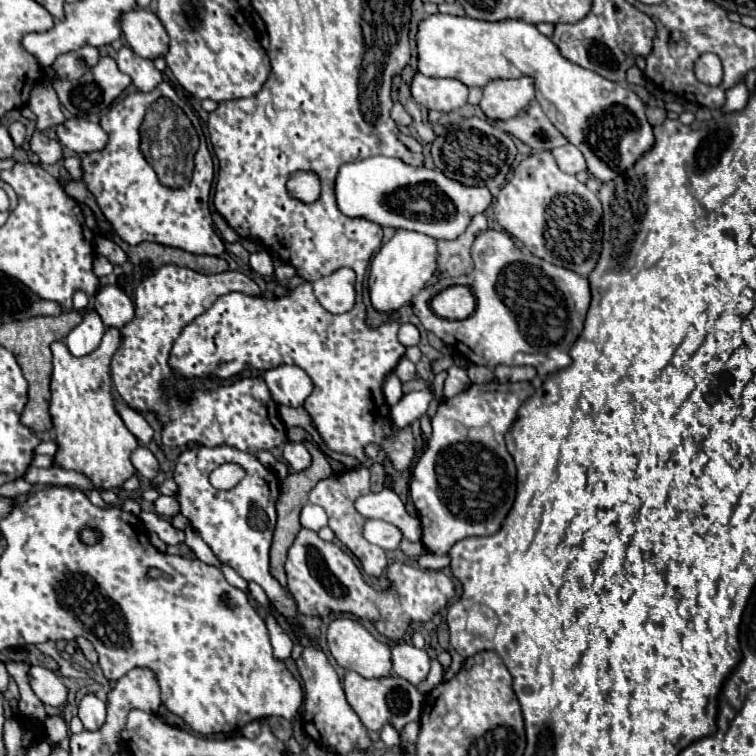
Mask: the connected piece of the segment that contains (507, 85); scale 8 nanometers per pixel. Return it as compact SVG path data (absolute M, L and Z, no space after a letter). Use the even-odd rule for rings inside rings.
M521 76L521 78L507 78L507 80L491 80L487 86L483 86L483 98L481 98L481 108L487 114L487 118L497 120L497 118L511 118L535 96L535 84L531 76Z

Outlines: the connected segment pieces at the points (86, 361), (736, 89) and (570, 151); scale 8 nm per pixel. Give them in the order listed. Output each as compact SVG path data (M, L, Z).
M107 328L103 334L101 344L87 356L73 356L67 348L65 342L53 342L51 352L53 352L53 376L51 376L51 418L53 426L57 432L57 444L59 452L55 454L55 466L59 468L69 468L85 474L87 478L93 480L97 488L121 488L127 478L135 474L135 468L131 464L131 452L139 446L137 438L127 430L125 422L121 420L115 400L113 400L113 382L111 382L111 356L121 344L121 334L117 328Z
M737 82L733 88L727 90L727 102L723 106L725 112L737 112L739 108L745 108L747 104L747 98L749 98L749 92L747 92L747 86L745 82Z
M565 144L561 148L553 148L551 152L553 152L559 168L563 172L567 172L567 174L577 174L577 172L581 172L581 170L587 168L583 154L573 144Z

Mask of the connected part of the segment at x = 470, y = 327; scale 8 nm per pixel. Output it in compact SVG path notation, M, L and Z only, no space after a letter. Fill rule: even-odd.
M499 230L479 234L471 246L471 258L475 264L471 274L439 278L411 300L413 314L421 324L445 344L451 342L451 346L455 346L473 364L487 368L495 368L499 364L527 364L535 366L543 378L571 364L569 348L583 330L583 320L591 302L587 278L519 250L513 238ZM453 284L469 286L477 296L477 308L473 316L451 322L435 316L429 308L429 300L433 298L433 292ZM527 354L539 354L539 358L529 358Z

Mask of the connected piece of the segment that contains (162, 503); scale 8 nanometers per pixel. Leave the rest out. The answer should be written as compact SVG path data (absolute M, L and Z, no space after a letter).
M159 496L157 502L155 502L155 506L157 506L157 514L161 514L165 518L173 518L179 512L179 504L171 496Z

